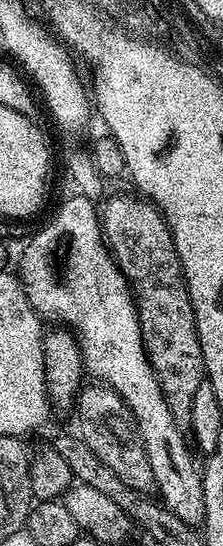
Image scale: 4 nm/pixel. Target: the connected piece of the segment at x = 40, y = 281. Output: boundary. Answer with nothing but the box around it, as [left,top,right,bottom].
[21,197,205,527]

